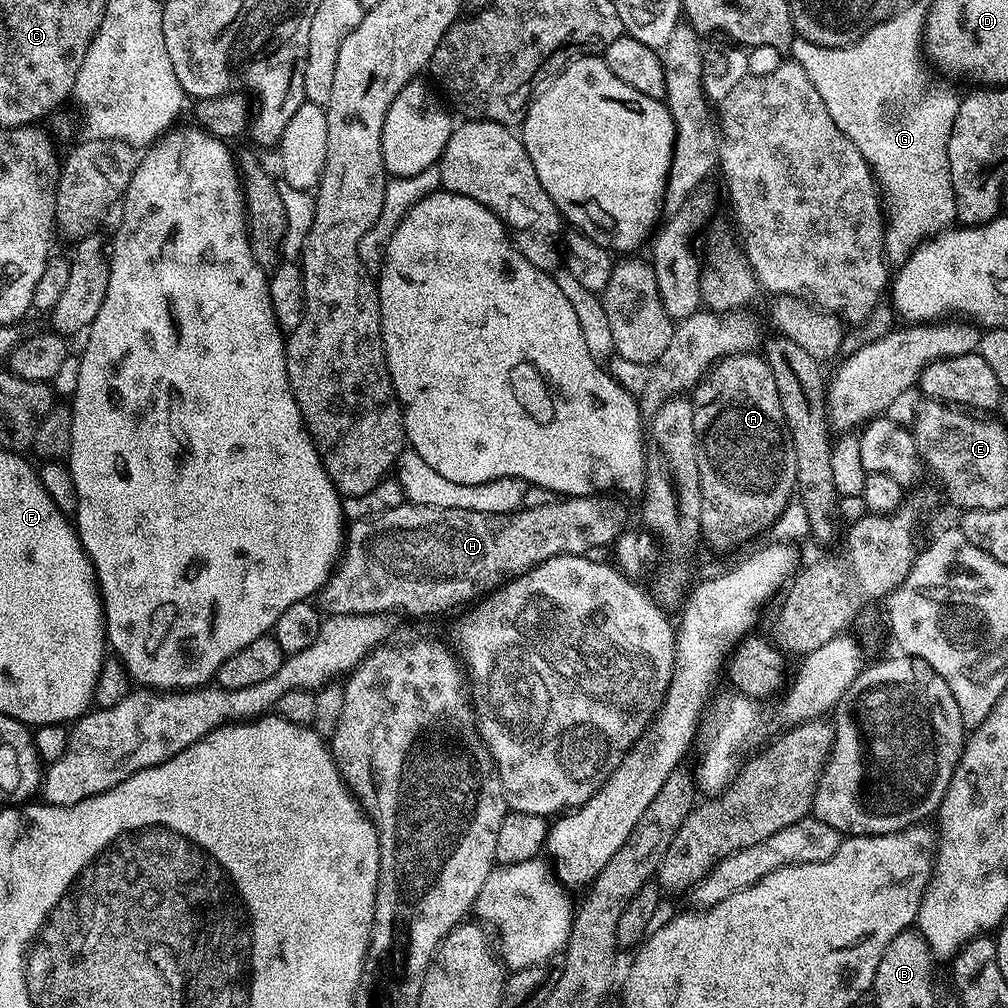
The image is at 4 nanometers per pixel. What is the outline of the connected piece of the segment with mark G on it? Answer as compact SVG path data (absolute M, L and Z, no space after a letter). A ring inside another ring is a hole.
M905 3L889 20L874 26L862 38L845 48L827 48L796 38L790 49L791 59L802 66L802 70L806 70L806 78L814 82L814 90L818 90L822 102L826 102L826 110L830 110L834 126L838 126L838 130L842 130L846 138L850 138L854 146L858 146L858 150L876 174L886 201L884 251L887 259L892 262L907 260L913 248L917 248L937 232L944 231L956 220L956 199L954 186L950 182L948 143L961 97L956 96L950 85L935 80L928 73L929 65L926 63L924 49L924 22L928 19L928 10L927 3Z

